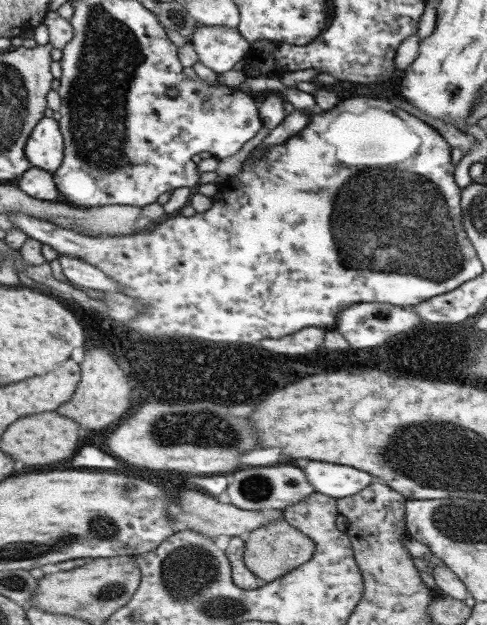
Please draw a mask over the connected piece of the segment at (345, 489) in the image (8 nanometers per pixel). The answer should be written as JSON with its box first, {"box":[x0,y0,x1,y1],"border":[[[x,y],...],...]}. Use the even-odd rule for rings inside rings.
{"box":[300,460,371,498],"border":[[[316,460],[300,464],[306,481],[315,492],[331,498],[345,498],[358,493],[371,482],[371,475],[362,470]],[[307,462],[307,464],[303,464]]]}

